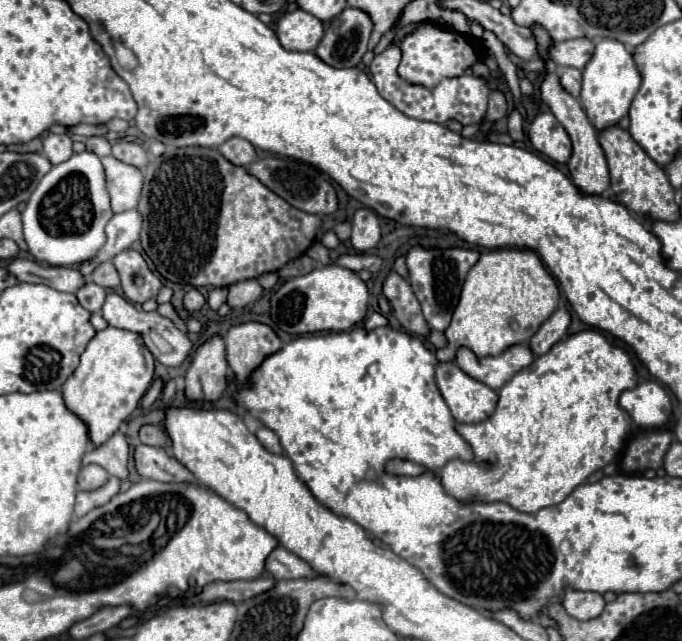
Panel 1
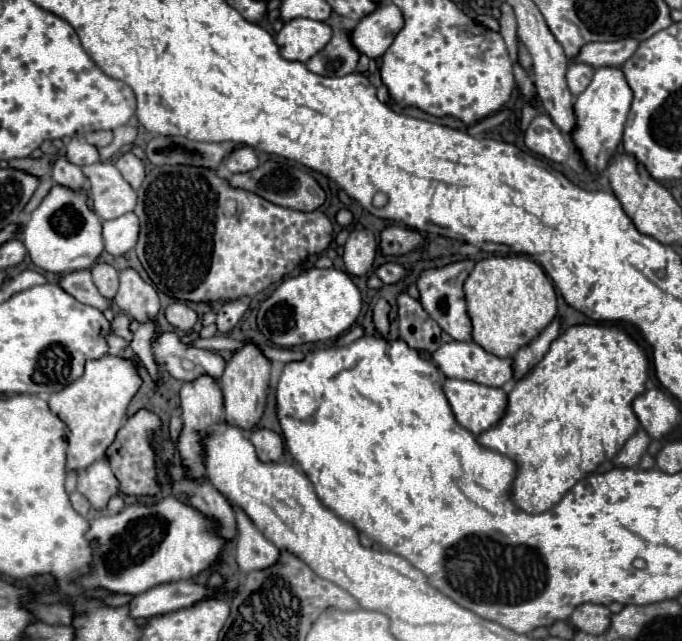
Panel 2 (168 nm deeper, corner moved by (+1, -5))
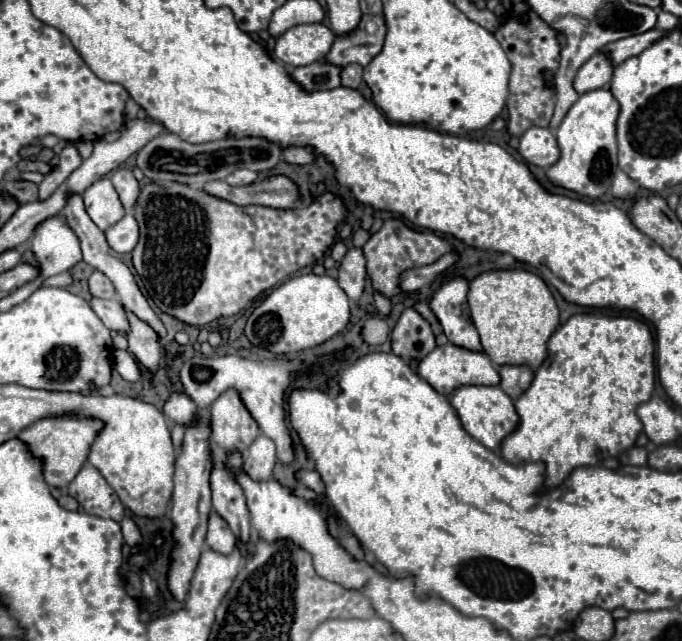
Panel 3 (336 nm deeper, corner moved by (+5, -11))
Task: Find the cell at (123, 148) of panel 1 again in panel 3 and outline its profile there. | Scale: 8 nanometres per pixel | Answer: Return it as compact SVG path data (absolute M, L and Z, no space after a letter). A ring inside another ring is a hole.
M116 169L112 173L112 185L116 193L120 195L120 201L126 211L130 211L136 205L136 199L140 195L140 183L134 179L130 169Z

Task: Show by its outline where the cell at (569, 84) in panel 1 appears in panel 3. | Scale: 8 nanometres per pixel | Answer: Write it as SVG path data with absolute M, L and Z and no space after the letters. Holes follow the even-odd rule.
M596 53L576 73L574 87L576 87L576 91L580 95L586 93L586 91L602 89L602 87L606 87L610 83L612 71L614 71L614 67L612 67L610 59L606 57L606 53Z

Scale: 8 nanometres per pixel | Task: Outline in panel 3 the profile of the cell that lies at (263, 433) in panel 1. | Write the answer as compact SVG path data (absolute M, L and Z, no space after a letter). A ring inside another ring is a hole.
M260 435L246 453L246 461L242 465L244 473L254 481L266 481L272 477L272 469L276 463L276 447L274 441Z

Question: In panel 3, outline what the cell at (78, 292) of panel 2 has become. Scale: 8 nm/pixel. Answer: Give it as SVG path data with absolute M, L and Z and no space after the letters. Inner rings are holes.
M92 299L90 307L94 309L94 313L102 319L102 323L108 329L124 333L124 335L130 331L130 323L126 319L126 313L124 313L124 307L122 307L120 301L114 301L114 299Z

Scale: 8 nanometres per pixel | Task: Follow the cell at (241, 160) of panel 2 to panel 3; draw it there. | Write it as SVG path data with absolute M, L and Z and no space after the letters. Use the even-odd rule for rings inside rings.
M234 171L232 175L228 175L226 183L230 183L230 185L250 185L256 179L258 179L256 171Z

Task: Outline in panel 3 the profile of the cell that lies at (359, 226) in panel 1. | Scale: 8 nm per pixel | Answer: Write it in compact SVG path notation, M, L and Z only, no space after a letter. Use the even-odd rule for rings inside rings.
M350 247L338 269L338 283L350 301L360 299L364 291L364 279L366 279L366 261L362 249Z

